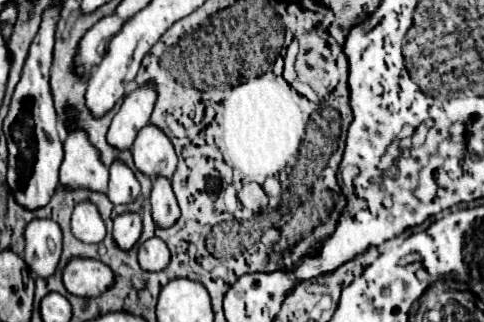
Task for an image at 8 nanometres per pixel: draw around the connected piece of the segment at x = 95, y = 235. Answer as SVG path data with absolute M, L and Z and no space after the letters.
M79 203L71 217L71 231L83 243L101 243L105 239L105 223L91 203Z

